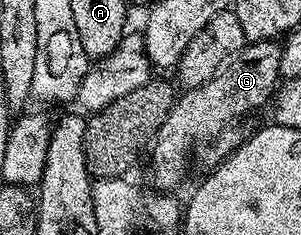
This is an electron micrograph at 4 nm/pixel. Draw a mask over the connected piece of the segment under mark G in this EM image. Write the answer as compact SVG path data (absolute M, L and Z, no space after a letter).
M255 41L246 44L243 51L239 51L237 57L233 57L220 71L207 83L203 83L194 89L186 89L174 101L167 119L161 124L155 134L155 140L152 142L151 150L153 154L149 157L149 177L153 180L153 185L157 191L173 191L177 184L185 177L185 172L189 169L189 152L196 145L204 146L221 136L230 128L232 121L237 121L240 117L245 117L248 113L253 113L265 100L274 96L279 82L282 80L280 69L282 42L275 41Z

